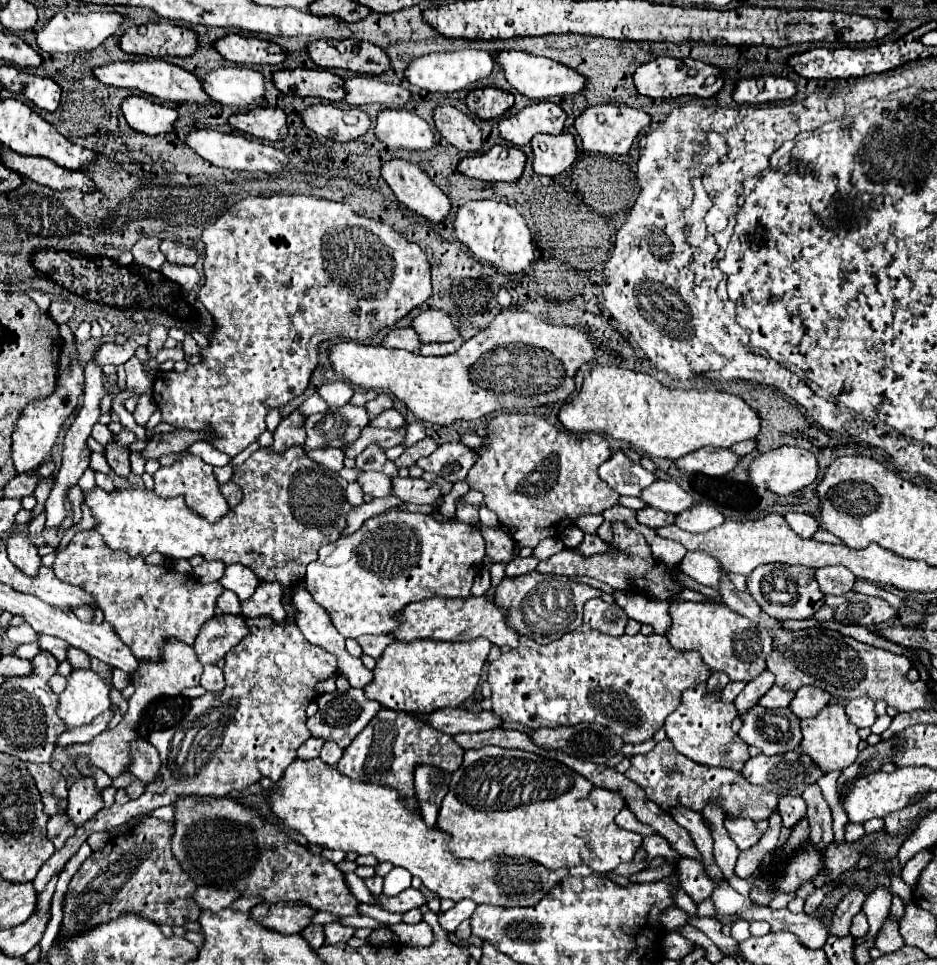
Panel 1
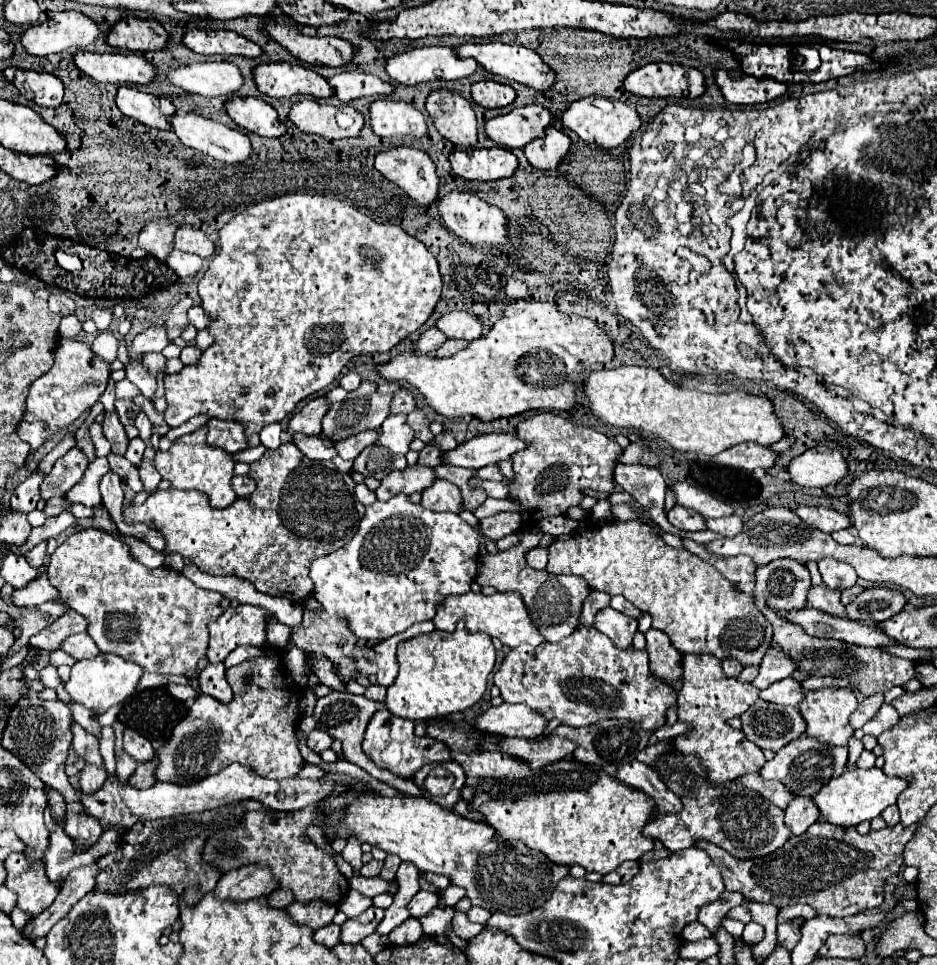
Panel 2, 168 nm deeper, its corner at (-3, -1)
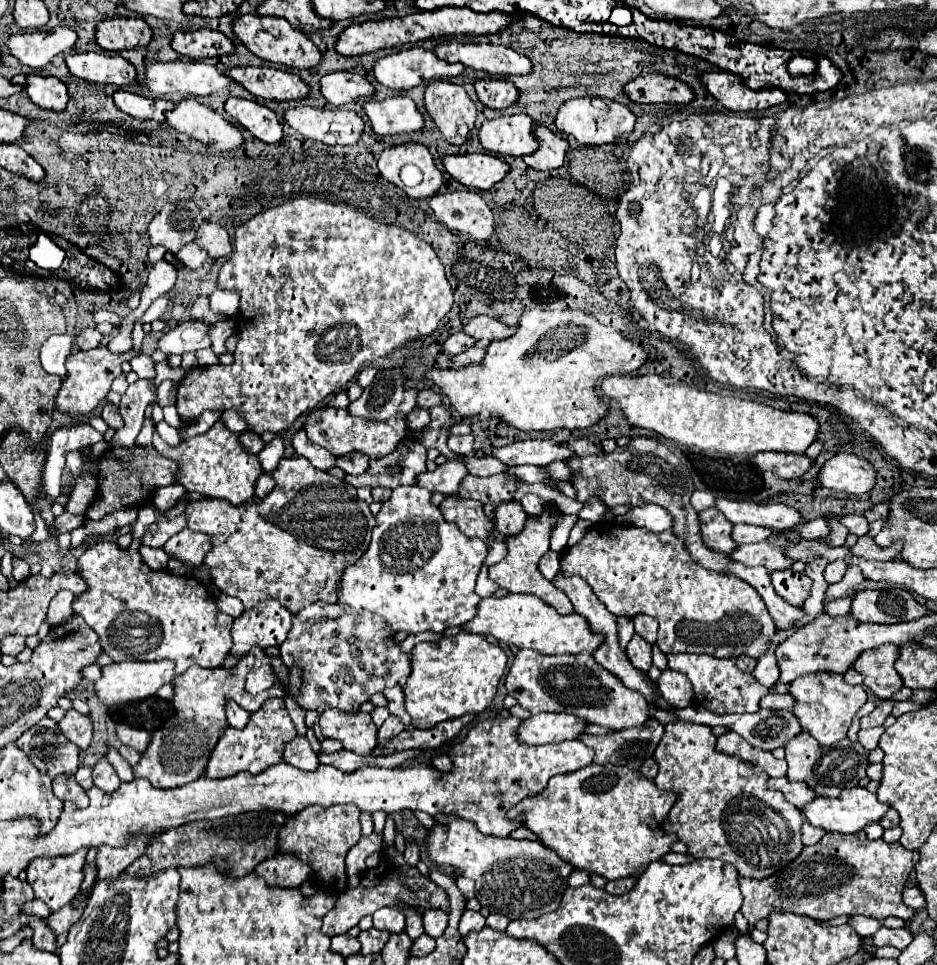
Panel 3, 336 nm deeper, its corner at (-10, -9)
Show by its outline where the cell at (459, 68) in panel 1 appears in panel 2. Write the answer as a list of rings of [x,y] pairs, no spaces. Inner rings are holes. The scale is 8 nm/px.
[[[415,47],[387,59],[387,75],[403,85],[429,83],[431,79],[457,81],[477,69],[475,59],[461,59],[451,47]]]

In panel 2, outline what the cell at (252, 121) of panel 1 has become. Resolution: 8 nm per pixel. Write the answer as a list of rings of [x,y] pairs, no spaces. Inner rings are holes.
[[[237,97],[225,101],[227,115],[243,129],[261,137],[281,137],[285,125],[279,121],[277,111],[257,97]]]

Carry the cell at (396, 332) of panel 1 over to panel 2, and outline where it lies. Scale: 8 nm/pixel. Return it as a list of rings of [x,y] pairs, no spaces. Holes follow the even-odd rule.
[[[437,327],[425,331],[421,335],[421,339],[417,341],[417,353],[425,353],[425,355],[431,355],[433,351],[437,351],[443,343],[447,341],[447,337],[443,333],[439,333]]]

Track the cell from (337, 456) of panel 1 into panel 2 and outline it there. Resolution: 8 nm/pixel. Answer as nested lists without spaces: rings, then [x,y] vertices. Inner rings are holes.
[[[295,433],[293,435],[293,443],[309,457],[315,461],[327,461],[337,457],[337,451],[333,447],[333,441],[329,439],[321,439],[319,435],[303,435],[303,433]]]

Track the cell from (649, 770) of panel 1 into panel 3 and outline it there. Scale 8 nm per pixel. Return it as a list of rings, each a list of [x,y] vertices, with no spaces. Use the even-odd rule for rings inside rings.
[[[786,777],[768,779],[768,787],[776,789],[776,791],[782,791],[786,801],[792,803],[794,807],[798,807],[798,809],[802,809],[806,803],[810,803],[816,797],[814,793],[810,793],[808,787],[804,787],[804,783],[792,783]]]

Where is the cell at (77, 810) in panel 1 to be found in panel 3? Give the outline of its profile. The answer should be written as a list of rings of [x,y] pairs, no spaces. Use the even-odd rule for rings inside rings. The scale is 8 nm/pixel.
[[[102,757],[102,759],[96,763],[96,767],[94,767],[94,771],[92,771],[92,779],[94,779],[94,785],[96,785],[98,789],[106,791],[106,793],[116,791],[118,785],[120,785],[120,777],[118,777],[118,773],[112,769],[112,765],[106,761],[106,757]]]

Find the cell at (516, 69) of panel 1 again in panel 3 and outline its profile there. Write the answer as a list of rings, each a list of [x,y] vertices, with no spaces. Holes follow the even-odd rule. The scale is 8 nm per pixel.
[[[448,43],[438,45],[434,53],[448,63],[464,63],[466,67],[486,71],[490,75],[530,75],[532,61],[504,45],[488,43]]]

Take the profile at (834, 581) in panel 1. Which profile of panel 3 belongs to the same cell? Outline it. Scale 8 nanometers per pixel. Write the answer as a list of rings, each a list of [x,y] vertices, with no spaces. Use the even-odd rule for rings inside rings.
[[[832,561],[832,563],[828,563],[826,569],[824,569],[824,577],[826,577],[828,583],[838,583],[838,581],[842,581],[844,573],[846,573],[846,563],[844,563],[844,561]]]

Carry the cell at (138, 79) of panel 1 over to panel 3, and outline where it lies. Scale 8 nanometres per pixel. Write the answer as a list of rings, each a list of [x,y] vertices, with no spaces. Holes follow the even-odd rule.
[[[70,53],[66,65],[74,77],[98,83],[98,85],[130,85],[136,81],[136,67],[120,55],[100,53]]]

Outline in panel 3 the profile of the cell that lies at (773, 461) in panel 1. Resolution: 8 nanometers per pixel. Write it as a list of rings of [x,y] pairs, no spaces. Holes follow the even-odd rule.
[[[836,453],[822,465],[818,481],[822,487],[834,491],[844,491],[848,495],[864,495],[874,487],[876,471],[868,461],[852,453]]]

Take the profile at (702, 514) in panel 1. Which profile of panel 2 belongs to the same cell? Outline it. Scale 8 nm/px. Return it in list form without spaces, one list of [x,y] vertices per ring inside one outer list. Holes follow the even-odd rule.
[[[739,515],[721,517],[721,519],[707,519],[707,529],[721,533],[723,537],[735,537],[743,529],[743,519]]]

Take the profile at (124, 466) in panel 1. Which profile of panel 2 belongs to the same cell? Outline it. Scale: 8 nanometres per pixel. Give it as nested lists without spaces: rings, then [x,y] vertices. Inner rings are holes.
[[[105,411],[105,419],[103,419],[103,435],[107,437],[107,441],[113,445],[113,453],[115,455],[125,455],[127,451],[127,445],[129,445],[129,439],[125,435],[125,429],[117,417],[117,413],[107,413]]]

